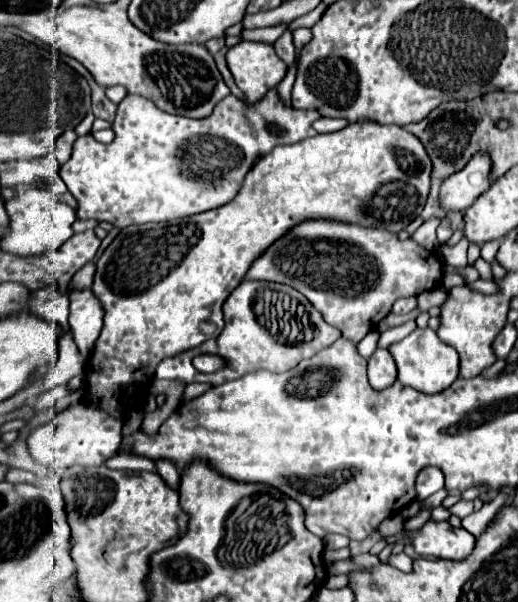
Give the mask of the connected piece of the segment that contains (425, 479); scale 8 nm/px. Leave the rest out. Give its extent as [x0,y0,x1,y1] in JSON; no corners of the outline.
[415,466,443,500]

